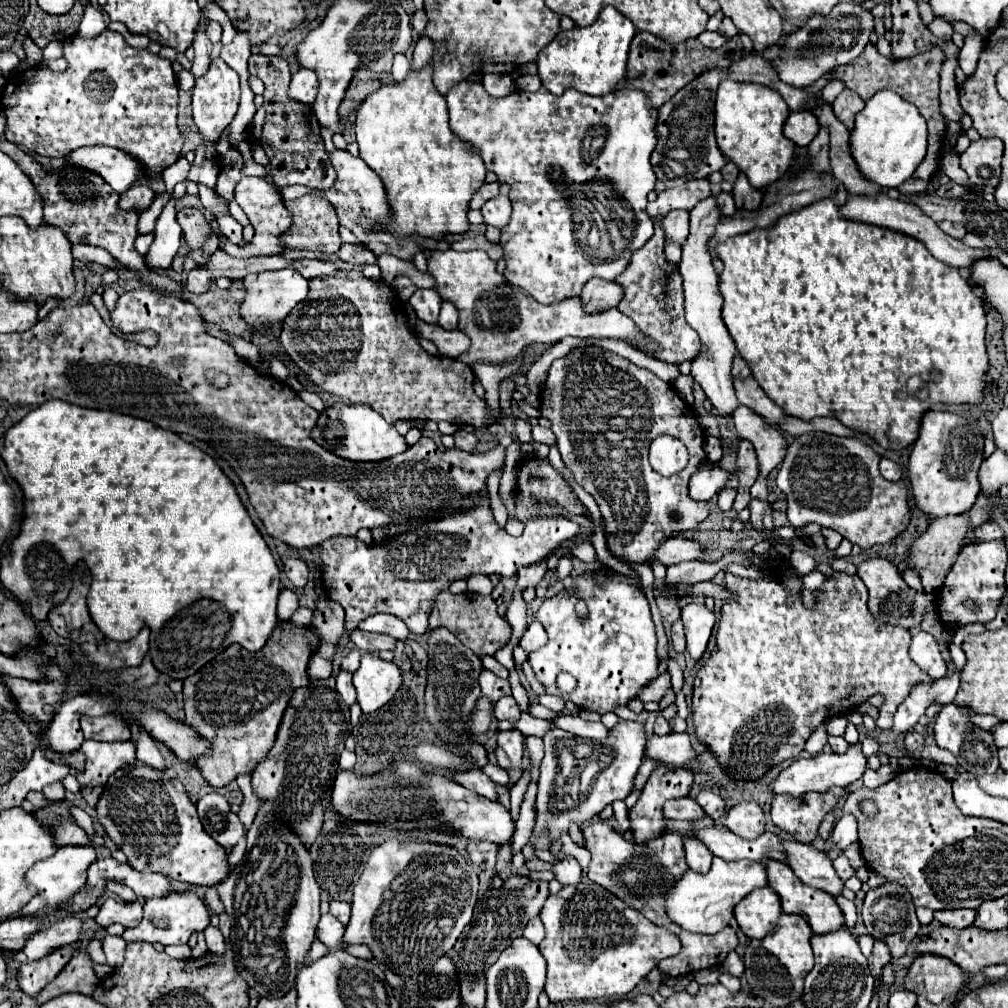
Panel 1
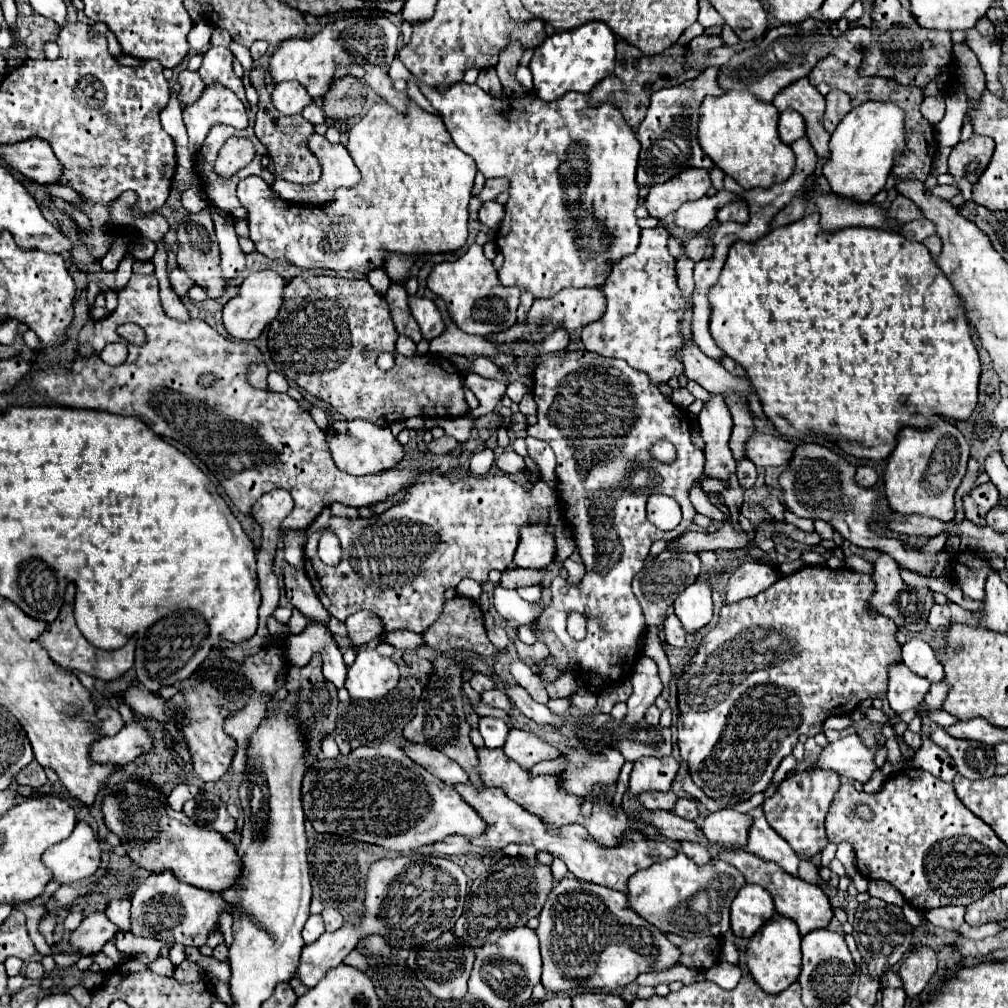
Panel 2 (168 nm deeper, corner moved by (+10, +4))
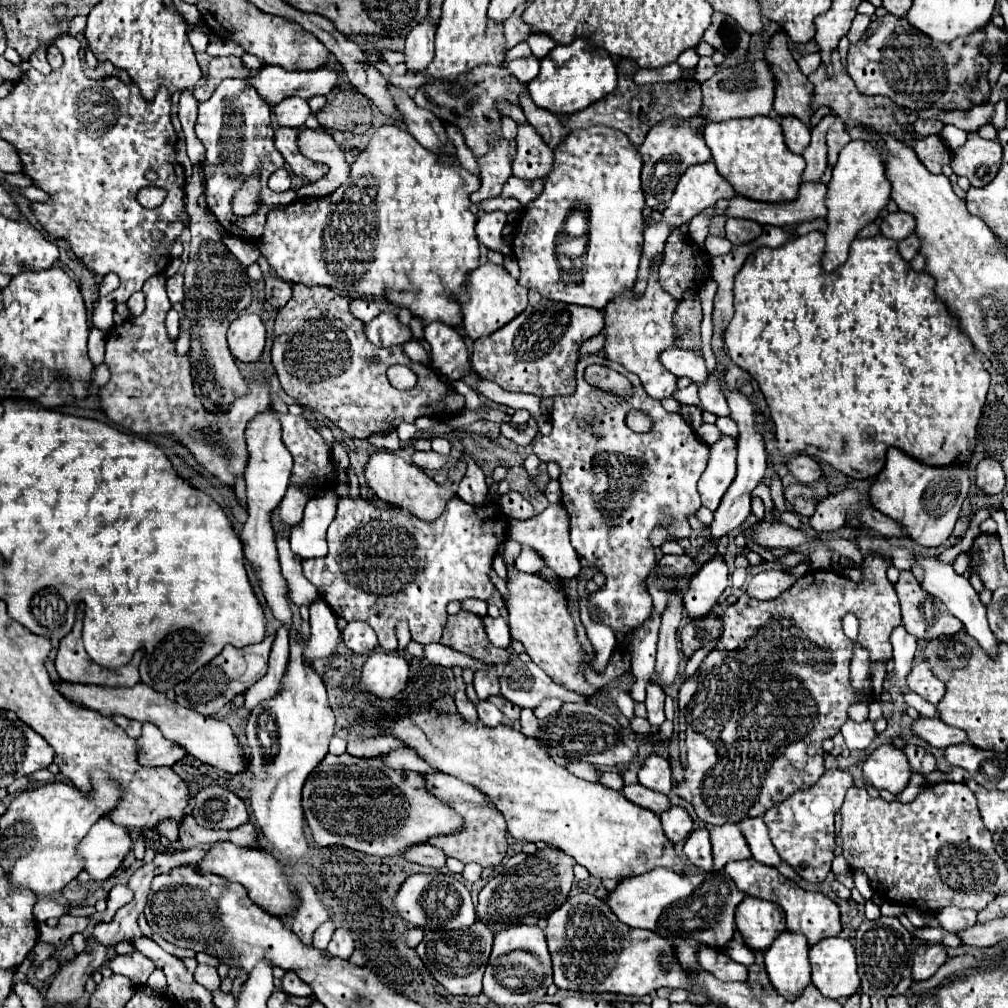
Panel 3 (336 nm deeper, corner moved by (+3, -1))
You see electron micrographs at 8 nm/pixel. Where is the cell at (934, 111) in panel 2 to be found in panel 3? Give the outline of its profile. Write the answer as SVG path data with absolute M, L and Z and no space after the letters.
M917 119L913 123L913 129L919 137L927 137L927 135L939 135L943 125L939 121L929 121L929 119Z

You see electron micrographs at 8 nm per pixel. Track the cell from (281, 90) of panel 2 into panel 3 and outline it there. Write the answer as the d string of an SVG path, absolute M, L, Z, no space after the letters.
M287 97L287 101L281 101L275 109L275 119L279 127L293 127L299 129L305 125L307 117L311 115L309 103L299 99L299 97Z

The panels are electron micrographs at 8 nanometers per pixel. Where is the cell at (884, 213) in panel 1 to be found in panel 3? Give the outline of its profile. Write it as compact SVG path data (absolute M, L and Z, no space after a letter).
M819 181L803 183L799 197L791 203L757 203L737 195L735 199L729 201L729 209L725 211L725 215L751 219L761 225L775 225L775 227L795 225L801 221L825 217L827 215L825 195L827 187Z

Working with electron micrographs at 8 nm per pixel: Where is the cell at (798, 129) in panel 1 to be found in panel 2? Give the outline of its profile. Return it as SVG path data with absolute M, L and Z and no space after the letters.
M784 110L780 114L780 122L778 122L778 134L780 134L780 140L784 144L792 144L796 142L798 138L802 138L806 134L806 124L804 124L804 118L794 112L794 110Z

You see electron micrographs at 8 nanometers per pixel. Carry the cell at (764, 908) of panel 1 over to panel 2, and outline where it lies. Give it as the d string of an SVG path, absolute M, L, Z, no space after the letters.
M756 884L740 888L730 906L730 926L740 938L750 938L774 916L772 896Z

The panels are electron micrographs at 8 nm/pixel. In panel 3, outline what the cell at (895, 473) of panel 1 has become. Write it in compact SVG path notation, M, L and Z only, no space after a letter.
M845 489L839 495L827 497L817 505L815 515L809 519L809 525L815 529L815 533L831 533L841 529L845 523L845 513L849 507L855 507L859 503L859 495L853 489Z

